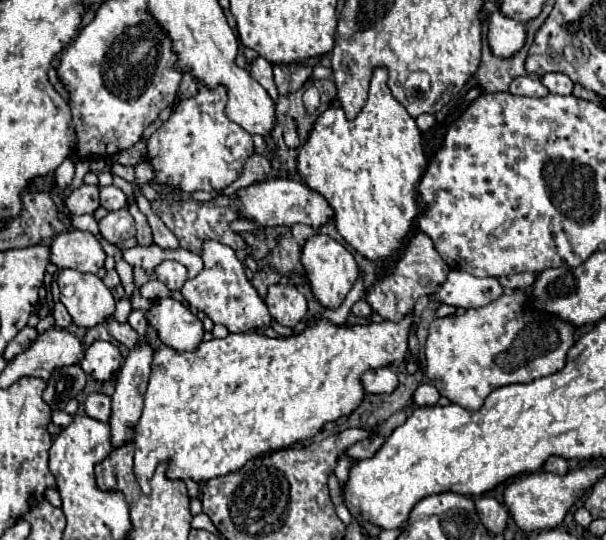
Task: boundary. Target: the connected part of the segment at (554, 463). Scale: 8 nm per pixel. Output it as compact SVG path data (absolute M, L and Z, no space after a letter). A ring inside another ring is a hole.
M550 456L544 462L544 470L554 472L554 474L566 474L568 472L568 462L564 458L560 458L560 456Z

